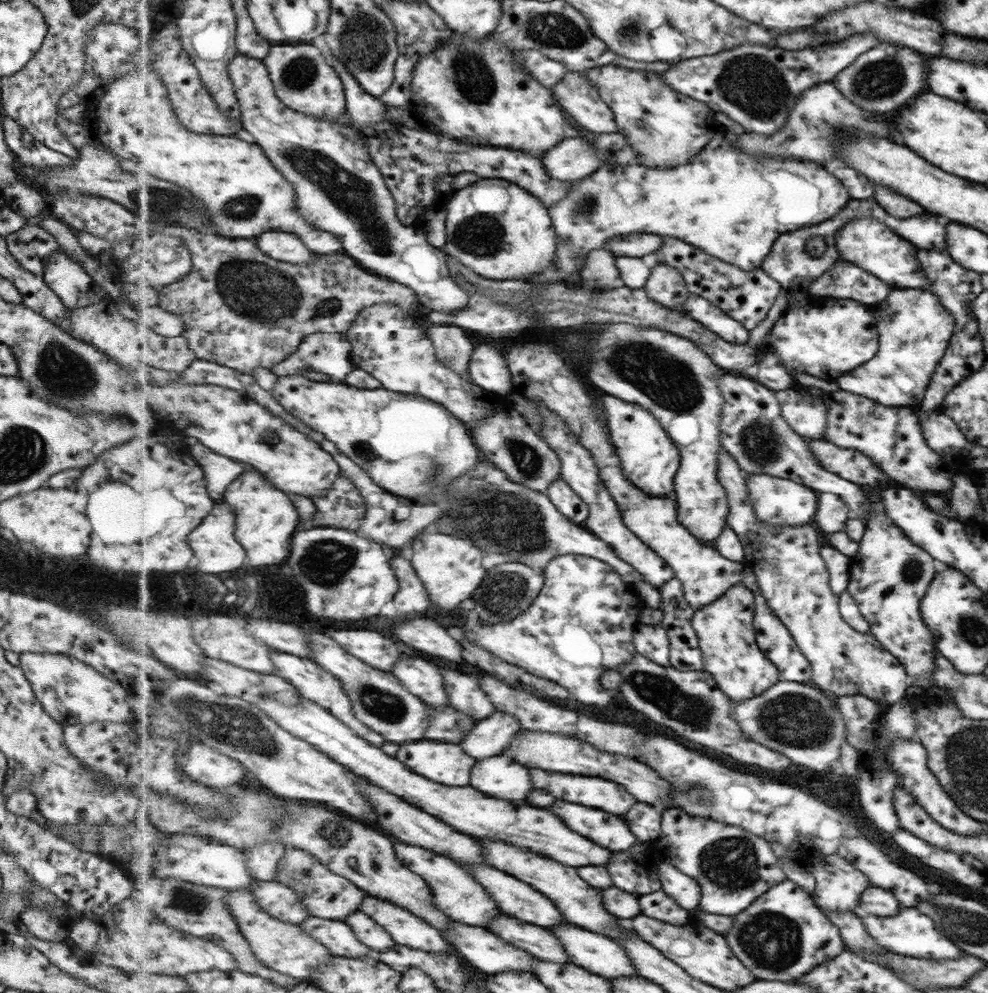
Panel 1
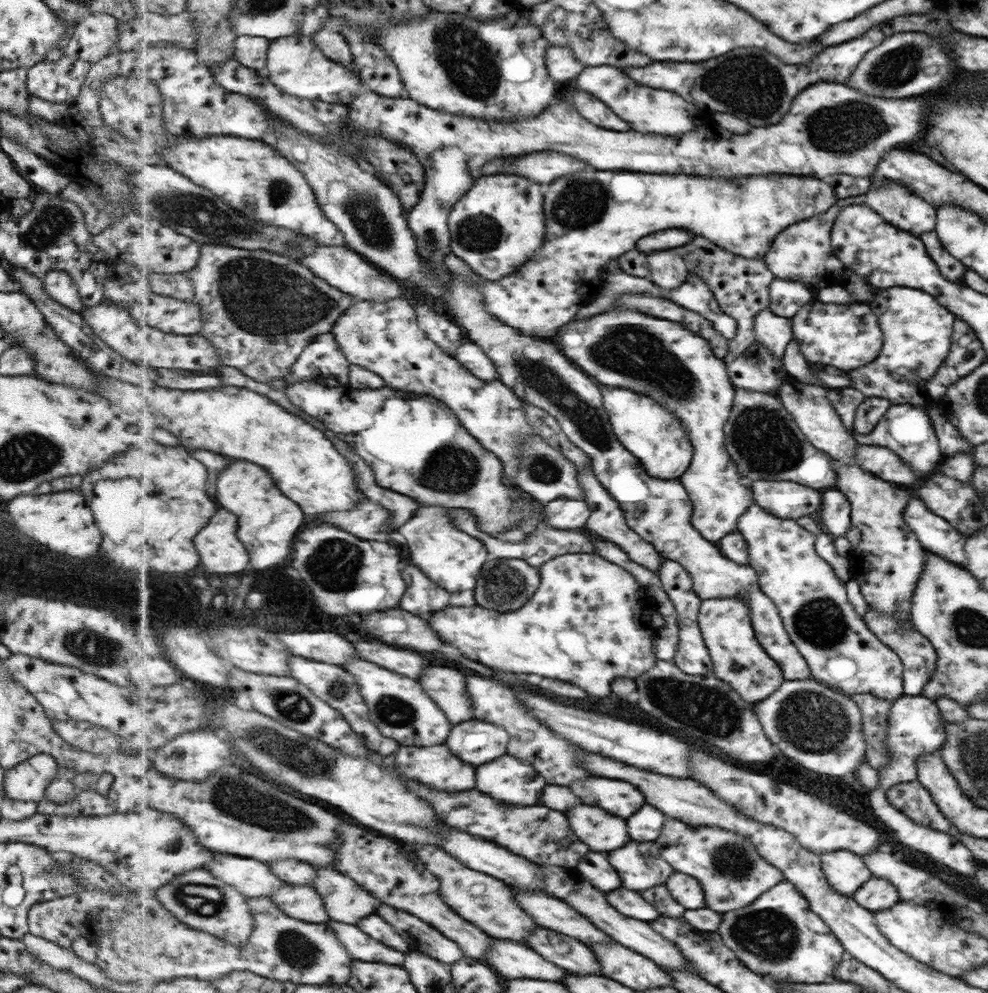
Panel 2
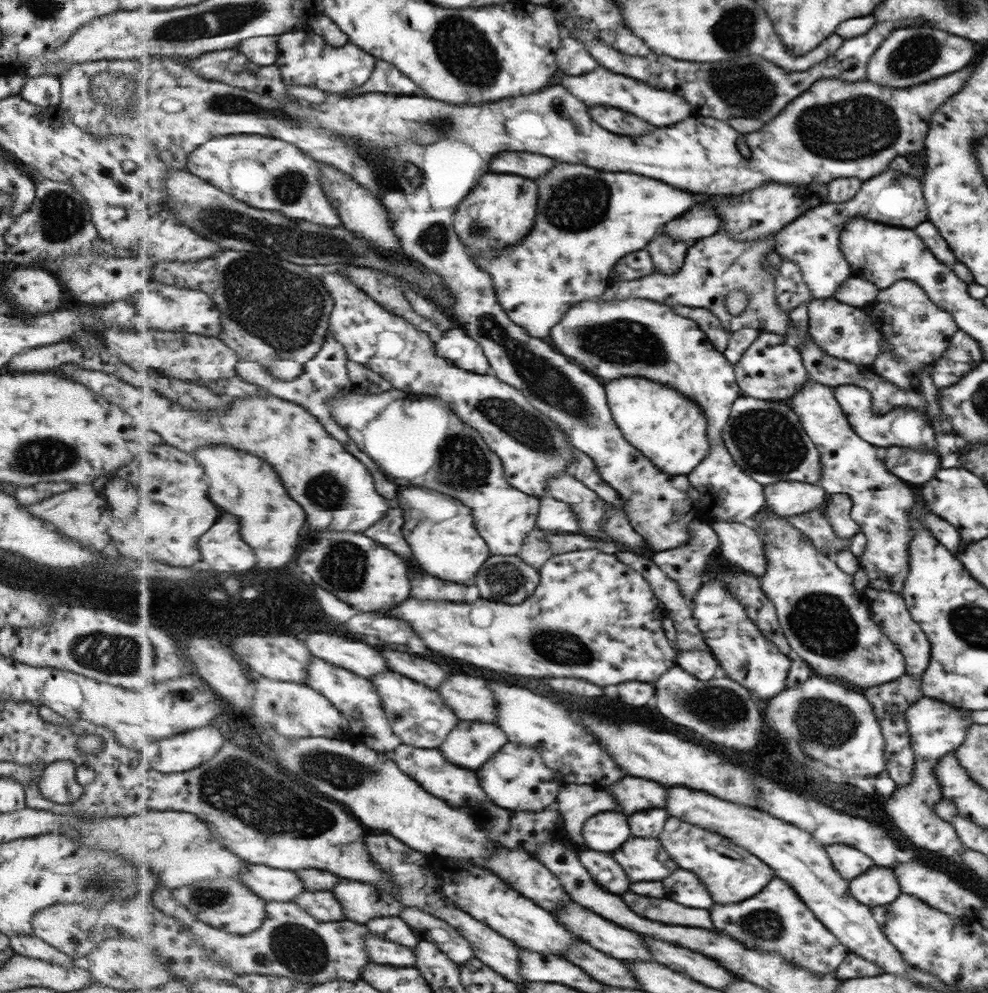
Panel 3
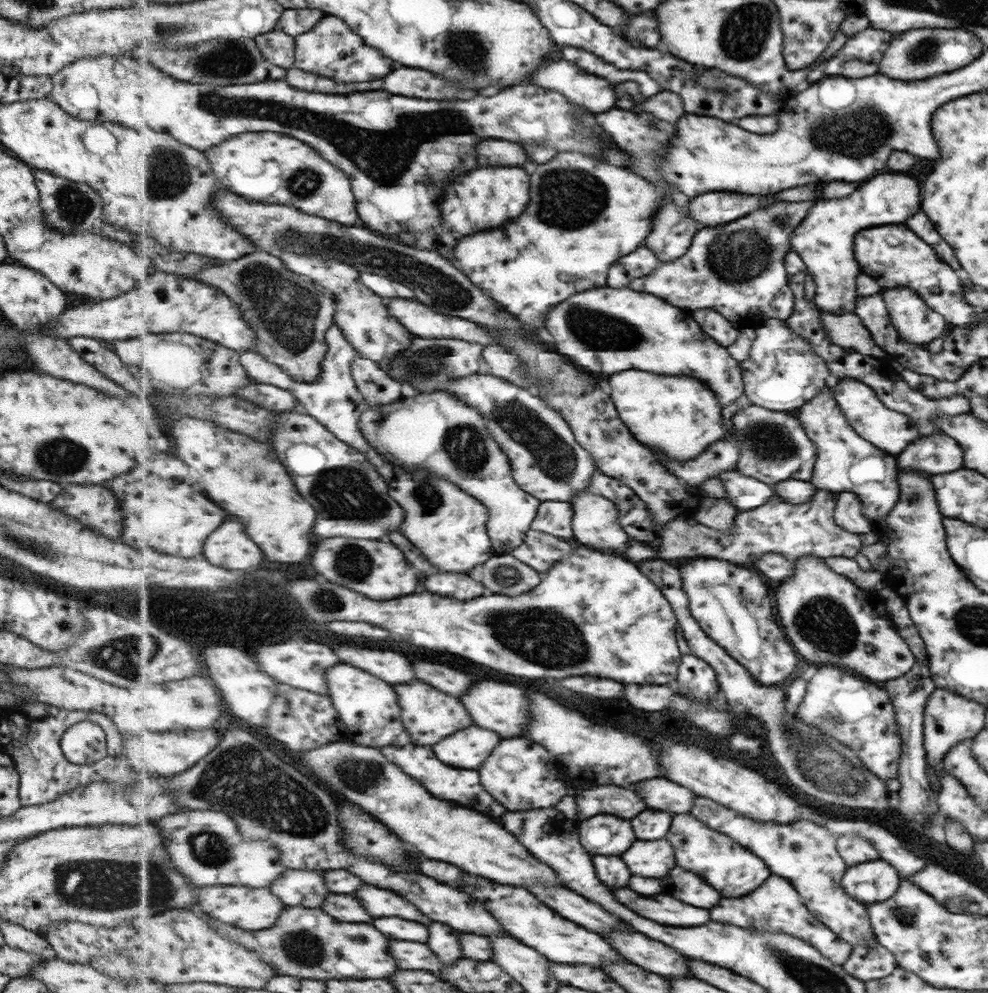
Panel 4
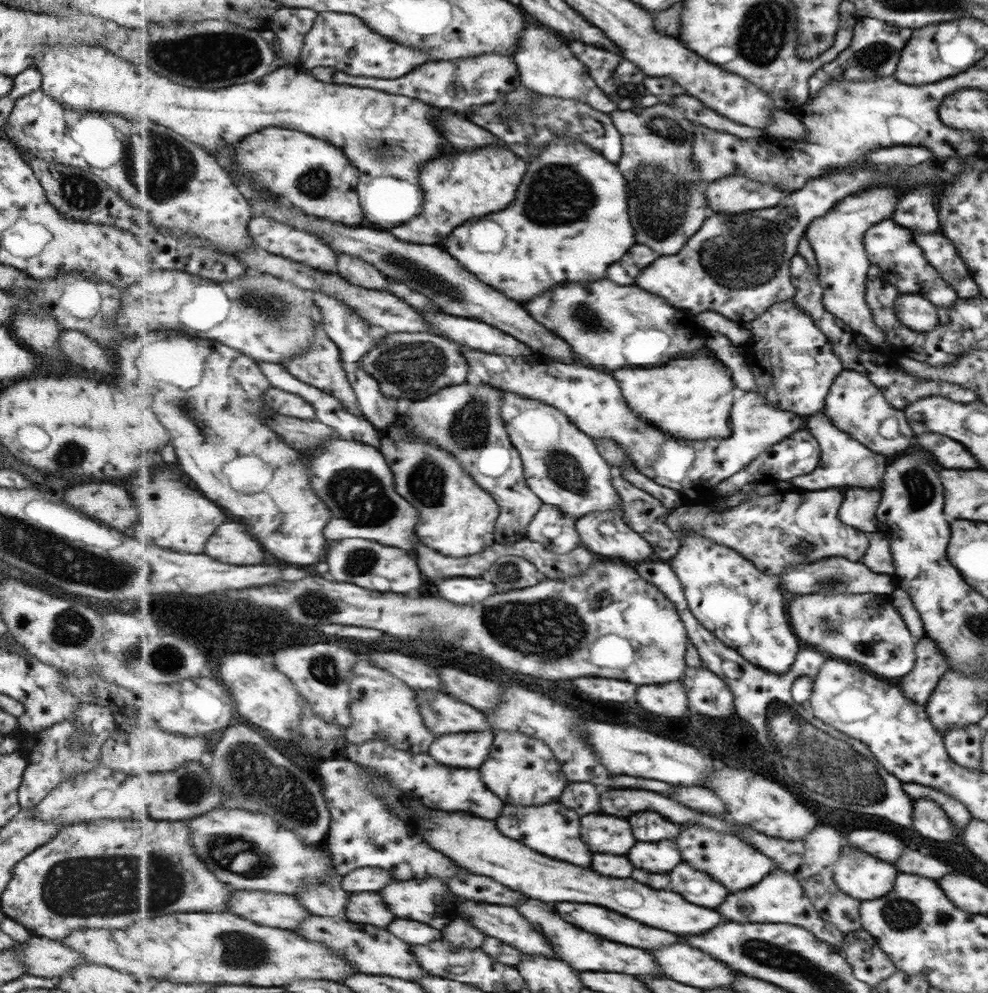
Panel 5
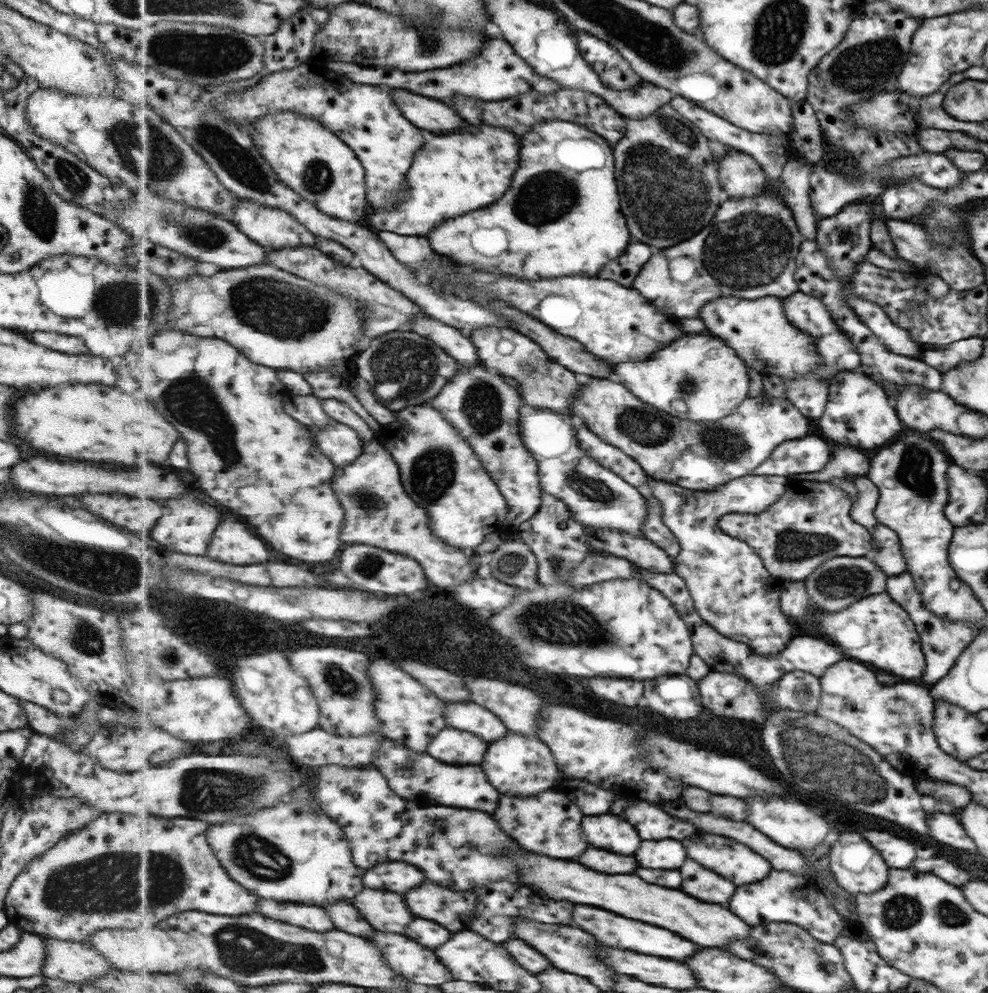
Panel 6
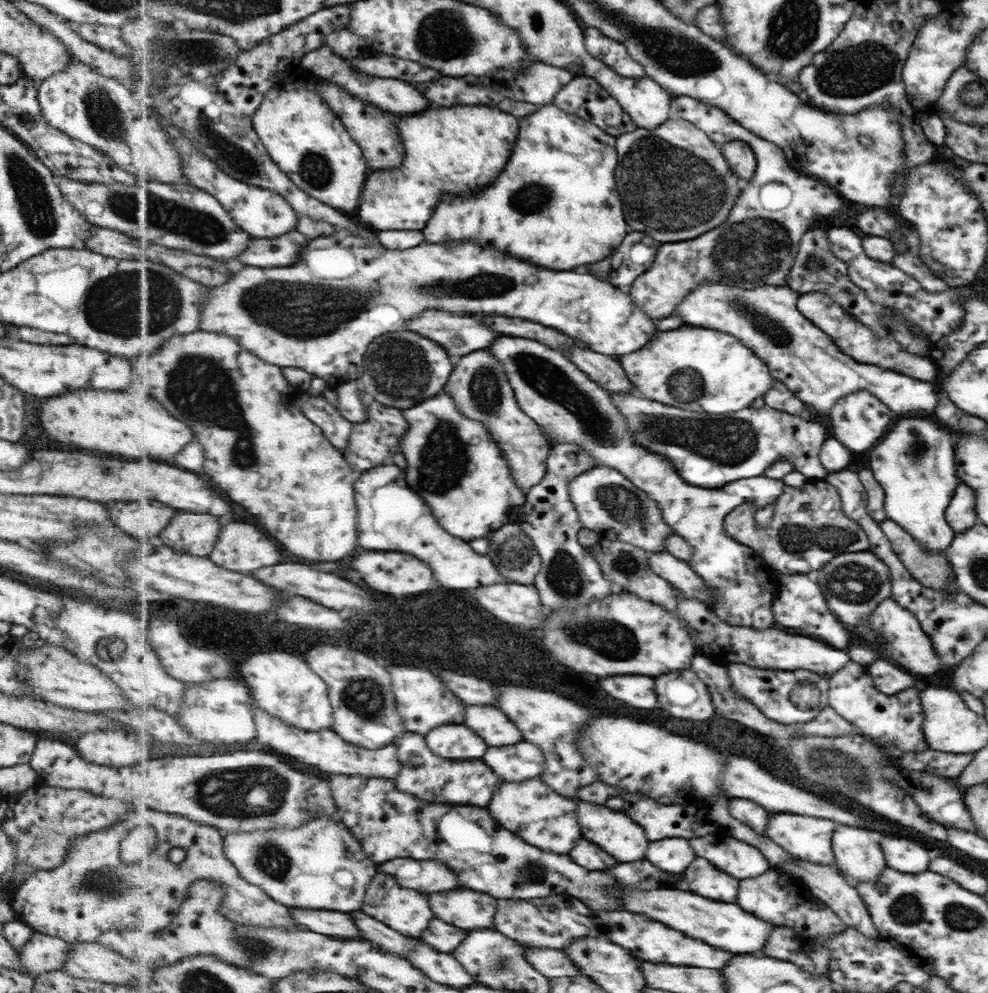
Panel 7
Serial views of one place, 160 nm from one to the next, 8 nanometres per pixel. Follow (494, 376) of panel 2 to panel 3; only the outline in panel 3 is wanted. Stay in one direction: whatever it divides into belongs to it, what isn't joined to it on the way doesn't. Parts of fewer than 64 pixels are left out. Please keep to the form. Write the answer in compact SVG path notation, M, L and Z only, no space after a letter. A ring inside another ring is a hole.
M461 327L447 330L436 337L436 351L439 356L452 360L459 368L469 372L483 375L492 373L482 344Z

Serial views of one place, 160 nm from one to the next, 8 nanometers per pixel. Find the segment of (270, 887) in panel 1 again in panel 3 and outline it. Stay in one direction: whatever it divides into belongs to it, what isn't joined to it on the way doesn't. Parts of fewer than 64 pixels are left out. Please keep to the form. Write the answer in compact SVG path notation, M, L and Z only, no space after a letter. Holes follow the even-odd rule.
M305 891L294 898L294 901L306 909L317 921L343 921L347 914L343 914L341 900L331 891Z

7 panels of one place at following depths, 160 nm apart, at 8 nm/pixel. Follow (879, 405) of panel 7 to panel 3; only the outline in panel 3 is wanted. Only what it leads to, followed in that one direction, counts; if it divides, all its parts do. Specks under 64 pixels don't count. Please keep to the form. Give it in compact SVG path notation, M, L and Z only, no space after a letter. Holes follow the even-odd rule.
M841 385L832 387L832 393L846 421L851 426L851 430L854 430L861 440L875 445L879 450L890 446L912 448L913 450L922 450L923 452L934 450L936 442L933 428L929 426L930 420L925 418L925 416L921 416L919 412L915 412L911 408L895 408L891 413L875 415L872 413L869 392L864 388L853 385Z

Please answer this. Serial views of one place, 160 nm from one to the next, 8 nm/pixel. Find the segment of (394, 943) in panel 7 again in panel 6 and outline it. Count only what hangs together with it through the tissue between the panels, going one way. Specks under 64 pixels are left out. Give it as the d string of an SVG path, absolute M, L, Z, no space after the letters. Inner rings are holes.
M349 902L326 904L324 908L337 929L357 936L367 936L373 932L374 926L365 917L359 914L359 910Z

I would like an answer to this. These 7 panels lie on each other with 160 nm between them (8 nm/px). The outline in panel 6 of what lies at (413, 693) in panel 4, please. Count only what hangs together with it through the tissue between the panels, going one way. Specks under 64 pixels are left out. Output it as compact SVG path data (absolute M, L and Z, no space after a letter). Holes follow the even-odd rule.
M475 702L447 703L446 723L449 728L472 732L489 743L502 739L510 730L491 710Z

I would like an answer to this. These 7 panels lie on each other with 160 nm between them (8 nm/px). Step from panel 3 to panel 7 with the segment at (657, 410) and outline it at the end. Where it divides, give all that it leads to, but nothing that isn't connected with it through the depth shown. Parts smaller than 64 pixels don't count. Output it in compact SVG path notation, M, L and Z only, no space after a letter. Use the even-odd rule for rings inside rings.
M679 328L673 332L659 331L645 348L618 358L630 375L637 394L657 402L677 406L687 411L708 414L729 414L747 409L755 398L763 398L773 387L776 378L771 374L770 365L755 354L738 337L730 333L705 328Z

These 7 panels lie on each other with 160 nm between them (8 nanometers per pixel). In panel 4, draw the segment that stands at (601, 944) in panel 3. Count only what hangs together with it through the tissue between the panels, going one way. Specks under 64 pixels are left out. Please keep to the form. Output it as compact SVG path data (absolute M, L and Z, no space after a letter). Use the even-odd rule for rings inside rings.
M611 932L602 934L619 948L620 955L627 958L630 963L635 963L645 970L655 972L663 977L687 977L691 976L687 958L679 954L675 948L651 940L645 934L639 932Z

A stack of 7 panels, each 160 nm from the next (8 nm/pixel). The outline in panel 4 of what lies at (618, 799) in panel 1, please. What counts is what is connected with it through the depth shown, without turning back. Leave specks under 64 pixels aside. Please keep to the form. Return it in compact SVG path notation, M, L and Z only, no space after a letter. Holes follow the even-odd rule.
M653 778L633 784L635 792L647 802L649 808L659 808L675 814L689 813L693 808L697 794L686 786L669 782L665 778Z

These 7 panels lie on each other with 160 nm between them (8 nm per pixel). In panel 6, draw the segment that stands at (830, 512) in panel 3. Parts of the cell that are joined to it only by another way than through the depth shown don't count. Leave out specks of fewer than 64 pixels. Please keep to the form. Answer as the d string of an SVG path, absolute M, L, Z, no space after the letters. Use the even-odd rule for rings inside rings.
M853 476L851 478L856 490L856 499L851 504L849 515L863 528L872 530L877 524L874 517L874 508L878 499L878 488L866 477Z

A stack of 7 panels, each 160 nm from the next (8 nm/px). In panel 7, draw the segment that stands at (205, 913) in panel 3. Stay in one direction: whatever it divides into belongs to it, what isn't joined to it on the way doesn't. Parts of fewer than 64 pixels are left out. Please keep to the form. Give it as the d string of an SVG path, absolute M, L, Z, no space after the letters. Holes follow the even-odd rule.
M291 908L295 921L313 932L337 939L361 940L361 933L350 913L329 909Z

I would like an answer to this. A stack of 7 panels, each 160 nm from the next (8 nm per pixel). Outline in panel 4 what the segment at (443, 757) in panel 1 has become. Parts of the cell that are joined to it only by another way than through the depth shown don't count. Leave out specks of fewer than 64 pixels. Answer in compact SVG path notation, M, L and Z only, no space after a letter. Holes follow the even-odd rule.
M411 743L402 747L383 747L381 750L391 762L398 764L407 776L411 776L411 778L421 782L433 796L437 796L441 800L449 800L449 802L453 802L457 806L465 806L465 808L471 808L471 810L477 810L477 812L485 812L485 814L491 814L491 816L501 816L501 818L508 810L502 804L497 804L498 800L495 800L483 788L479 772L451 768L451 766L443 764L439 757L435 756L435 751L431 750L431 748L423 748L421 745Z

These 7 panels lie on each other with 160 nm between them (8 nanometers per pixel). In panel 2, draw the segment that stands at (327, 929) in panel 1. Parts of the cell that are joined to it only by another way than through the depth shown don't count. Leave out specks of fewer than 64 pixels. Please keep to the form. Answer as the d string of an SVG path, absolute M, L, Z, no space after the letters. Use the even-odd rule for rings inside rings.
M331 920L325 925L330 925L330 928L337 932L338 939L343 940L342 945L348 949L351 956L355 956L355 960L385 962L385 964L399 965L400 967L405 963L403 952L397 952L397 950L373 940L371 936L367 936L363 930L359 930L353 924Z

